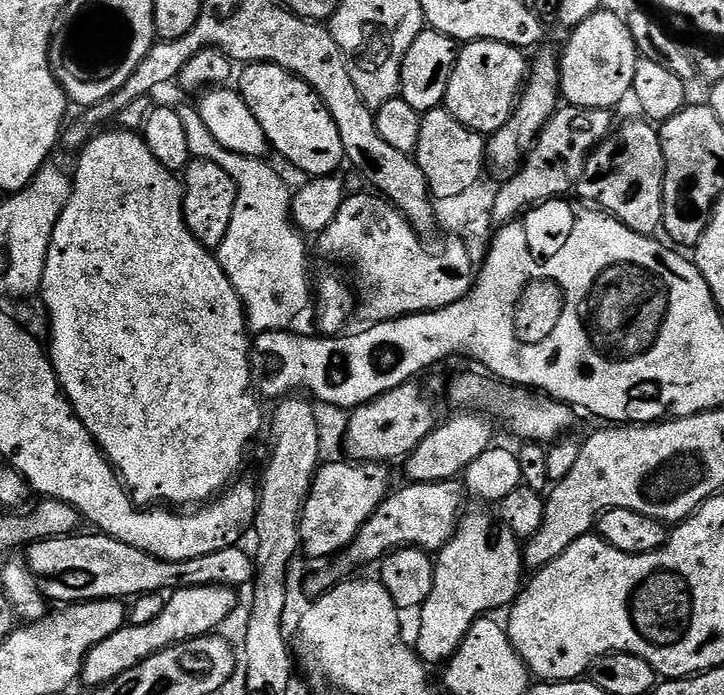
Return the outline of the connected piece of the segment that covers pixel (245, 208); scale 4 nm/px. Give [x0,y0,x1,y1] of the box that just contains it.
[178,106,312,335]

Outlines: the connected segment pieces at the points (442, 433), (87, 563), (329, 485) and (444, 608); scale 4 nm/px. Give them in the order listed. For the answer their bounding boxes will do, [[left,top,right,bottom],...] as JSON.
[[407,414,493,484],[26,534,254,605],[300,462,389,558],[414,511,526,665]]

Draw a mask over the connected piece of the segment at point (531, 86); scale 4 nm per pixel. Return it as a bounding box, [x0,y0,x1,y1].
[486,56,560,174]

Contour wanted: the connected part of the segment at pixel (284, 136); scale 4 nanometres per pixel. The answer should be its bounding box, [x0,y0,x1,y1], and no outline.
[238,64,345,177]

